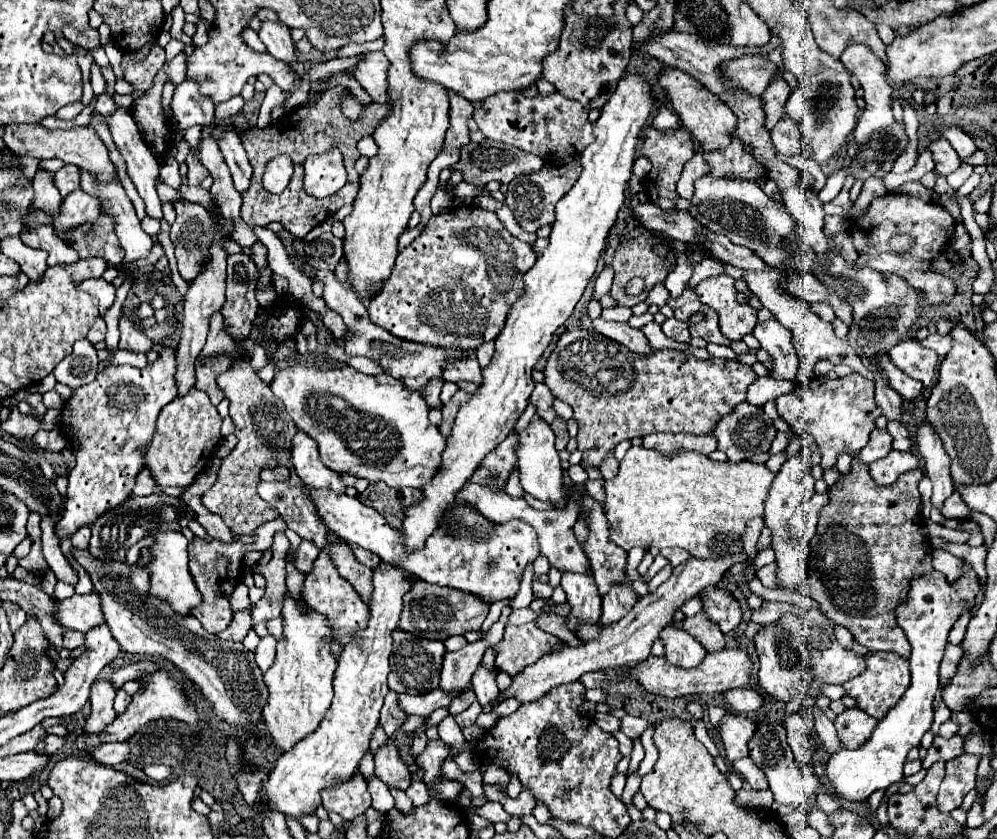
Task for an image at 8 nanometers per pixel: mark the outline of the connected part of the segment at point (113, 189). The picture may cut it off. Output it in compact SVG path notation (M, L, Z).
M80 170L80 188L92 196L100 198L100 210L114 220L114 228L120 240L120 246L126 250L124 262L134 262L150 254L152 238L140 228L134 206L126 196L120 182L96 182L88 170Z

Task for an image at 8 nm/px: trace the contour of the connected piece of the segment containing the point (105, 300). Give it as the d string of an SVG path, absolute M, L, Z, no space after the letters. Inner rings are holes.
M94 278L84 280L84 282L80 284L80 290L88 292L90 296L94 296L94 298L100 300L100 314L104 314L104 312L112 306L114 294L116 294L116 288L114 288L110 282L102 280L102 278L100 278L100 280L94 280Z

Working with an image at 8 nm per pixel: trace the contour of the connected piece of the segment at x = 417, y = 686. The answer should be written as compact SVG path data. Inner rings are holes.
M394 630L392 672L388 676L390 690L394 690L398 694L426 694L426 692L434 690L440 682L444 650L446 650L444 644L438 640L420 640L402 630Z

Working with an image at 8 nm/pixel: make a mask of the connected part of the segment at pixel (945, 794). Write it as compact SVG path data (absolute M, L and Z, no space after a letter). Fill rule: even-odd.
M962 754L960 758L946 762L946 776L944 776L940 792L938 792L938 810L940 812L952 812L952 810L960 808L964 796L972 788L976 788L978 762L980 762L978 754Z

